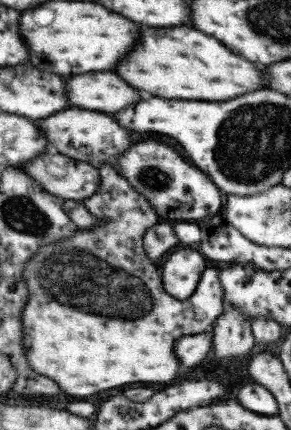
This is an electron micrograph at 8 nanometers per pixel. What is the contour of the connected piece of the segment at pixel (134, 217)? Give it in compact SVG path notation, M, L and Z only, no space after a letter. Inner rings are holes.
M101 164L98 168L99 185L97 191L92 196L86 197L81 203L85 209L95 218L101 220L97 225L89 229L76 229L72 236L60 239L55 243L42 245L36 252L33 252L29 259L23 264L22 280L26 284L28 290L28 298L26 304L20 310L20 322L22 322L22 334L24 334L24 356L28 366L36 372L42 374L50 380L54 380L58 384L58 388L62 392L66 392L68 396L74 398L88 398L92 394L98 394L102 390L110 390L122 384L132 384L132 382L168 382L176 376L178 370L178 362L172 358L172 344L176 338L180 338L182 334L200 334L211 327L212 322L225 309L223 307L223 288L218 282L219 268L206 267L200 273L200 281L194 292L186 300L176 300L172 298L163 289L161 284L161 276L158 270L152 264L152 261L146 256L143 249L143 234L150 225L159 222L159 216L156 216L151 204L137 192L132 190L132 187L124 180L111 165Z

